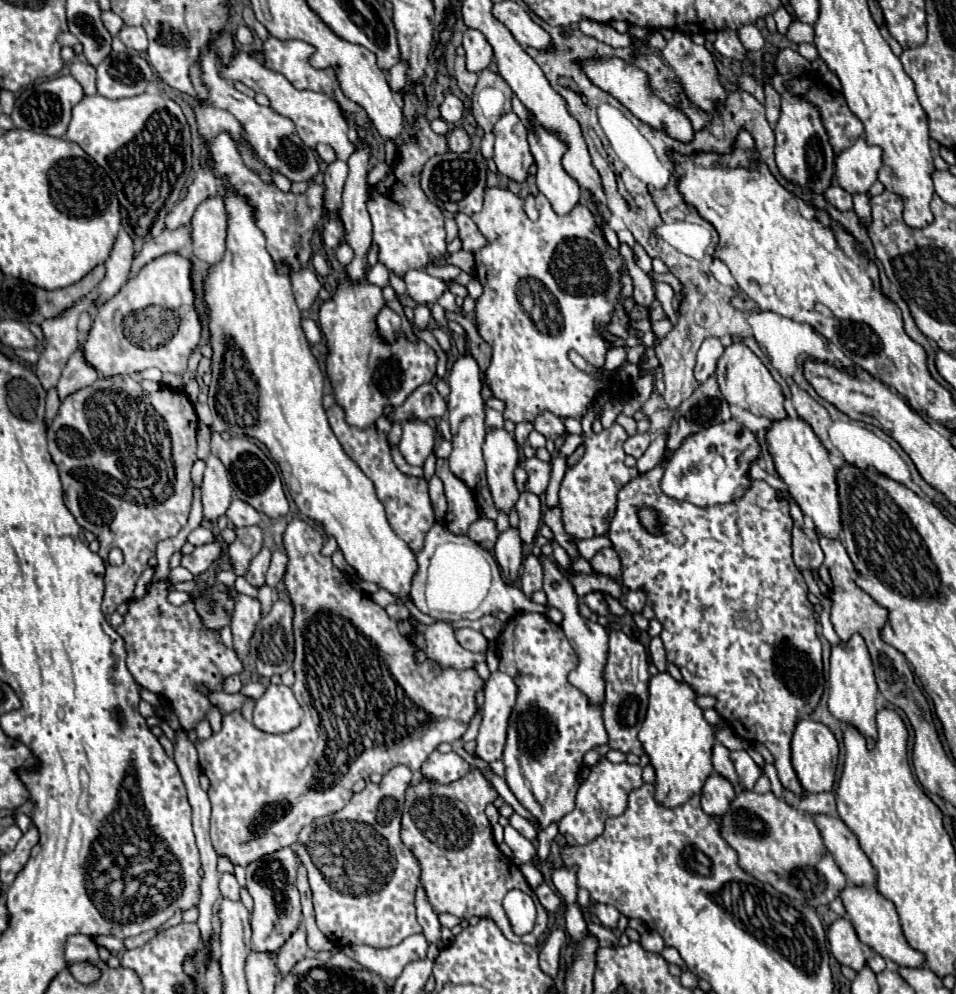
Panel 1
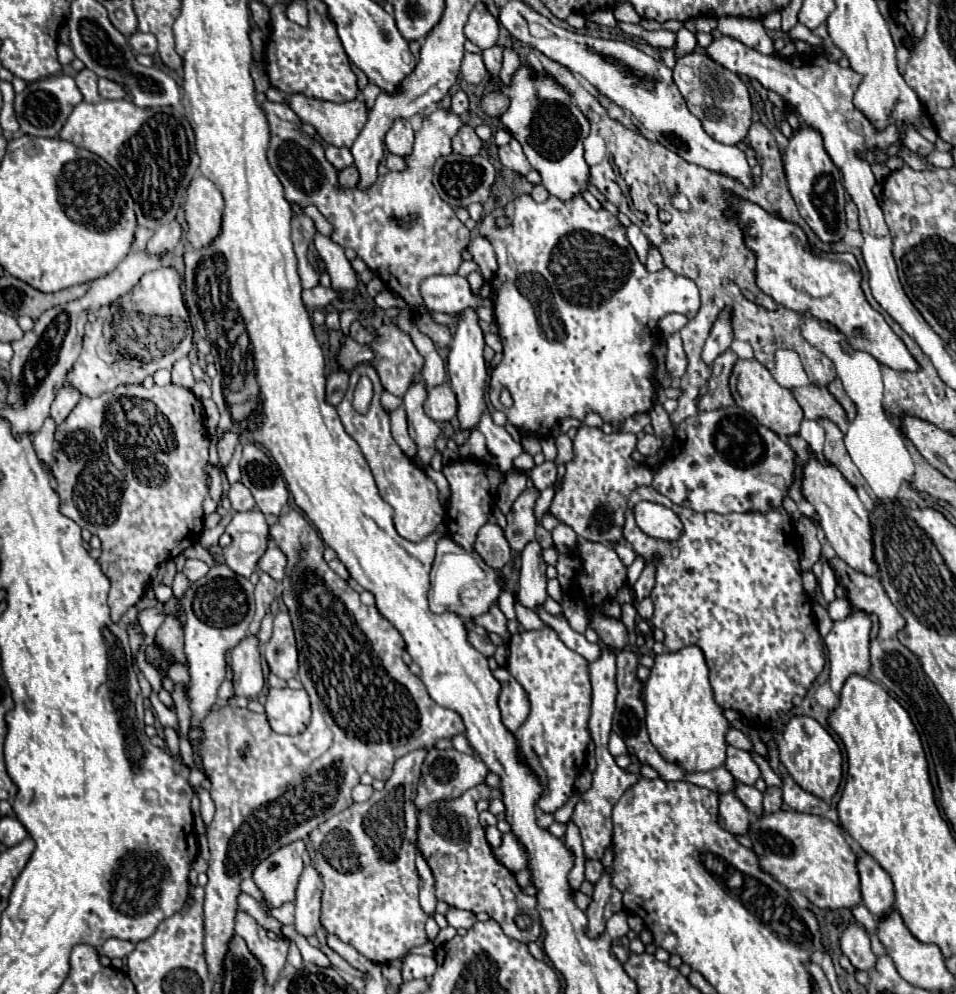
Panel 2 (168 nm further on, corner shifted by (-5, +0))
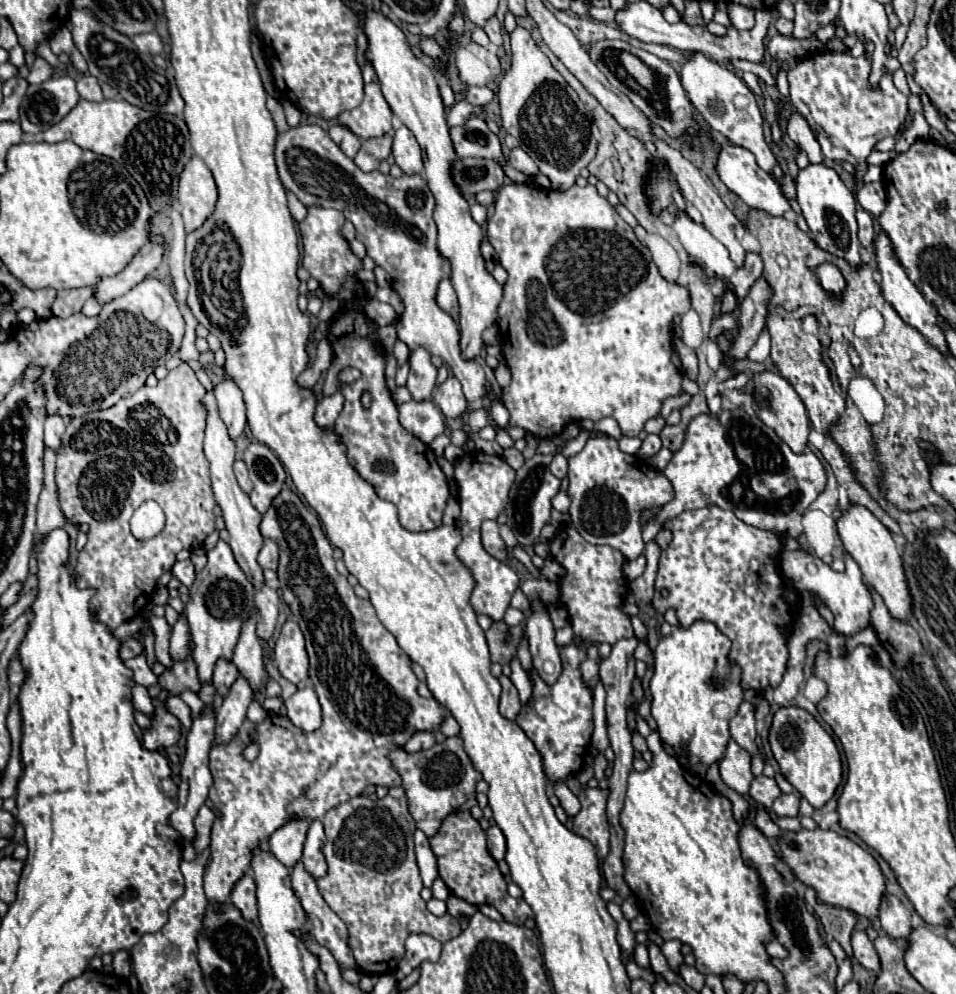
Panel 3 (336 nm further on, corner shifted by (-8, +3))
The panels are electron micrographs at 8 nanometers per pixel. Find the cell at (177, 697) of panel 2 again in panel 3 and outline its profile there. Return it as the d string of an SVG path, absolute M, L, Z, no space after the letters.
M184 613L180 615L180 621L174 625L170 639L170 653L174 659L184 659L188 655L188 621Z

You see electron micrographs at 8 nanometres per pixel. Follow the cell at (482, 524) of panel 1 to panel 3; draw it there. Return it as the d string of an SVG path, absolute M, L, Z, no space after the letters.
M484 521L482 523L482 545L498 561L506 559L506 545L504 545L500 533L498 533L498 523L496 521Z

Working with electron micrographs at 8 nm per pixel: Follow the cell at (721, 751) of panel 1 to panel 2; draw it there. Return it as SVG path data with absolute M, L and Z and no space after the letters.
M735 780L735 784L733 784L735 788L735 794L737 794L737 798L749 808L749 810L753 810L757 816L763 812L763 806L761 806L761 792L757 790L757 788L753 788L753 786L747 786L747 784L743 784L743 782L739 782L739 780Z

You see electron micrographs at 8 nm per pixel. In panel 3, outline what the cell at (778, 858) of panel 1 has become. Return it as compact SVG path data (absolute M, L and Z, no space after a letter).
M802 829L800 833L788 831L780 837L780 841L776 841L776 845L782 851L784 863L794 869L796 877L804 885L814 887L824 903L848 909L866 919L878 917L882 897L886 895L886 879L878 861L860 845L830 829Z

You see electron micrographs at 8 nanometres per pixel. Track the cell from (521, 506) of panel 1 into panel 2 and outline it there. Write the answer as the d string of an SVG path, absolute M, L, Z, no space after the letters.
M531 540L521 552L521 578L517 596L517 600L531 610L535 610L535 606L543 604L547 598L545 568L547 564L541 558L541 546L537 540Z

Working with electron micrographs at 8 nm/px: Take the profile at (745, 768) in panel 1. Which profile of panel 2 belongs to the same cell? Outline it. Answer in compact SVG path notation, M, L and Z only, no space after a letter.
M727 746L725 768L733 774L735 780L741 780L743 784L755 784L761 778L759 766L753 762L751 754L733 746Z

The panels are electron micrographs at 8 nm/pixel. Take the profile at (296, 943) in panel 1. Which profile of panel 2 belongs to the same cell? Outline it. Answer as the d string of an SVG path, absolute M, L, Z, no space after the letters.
M305 866L297 886L295 900L295 930L305 938L315 934L321 914L321 878L311 866Z

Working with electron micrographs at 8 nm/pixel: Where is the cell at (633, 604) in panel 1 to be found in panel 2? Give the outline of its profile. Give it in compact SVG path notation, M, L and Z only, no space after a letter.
M647 564L639 576L639 580L635 582L633 590L635 590L635 602L641 602L643 598L647 598L651 594L655 586L655 564Z

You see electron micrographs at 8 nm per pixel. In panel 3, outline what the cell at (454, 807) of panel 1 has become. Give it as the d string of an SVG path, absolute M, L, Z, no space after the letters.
M468 811L446 817L436 837L430 839L430 847L438 859L438 873L452 895L472 905L492 905L504 915L506 921L514 925L522 925L528 917L532 917L532 909L524 899L514 899L508 895L506 881L498 869L498 863L486 849L486 833Z

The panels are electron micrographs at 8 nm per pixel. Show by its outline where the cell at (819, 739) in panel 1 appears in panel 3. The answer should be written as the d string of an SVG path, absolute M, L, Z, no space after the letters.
M780 707L774 713L768 733L772 755L786 781L806 799L814 809L820 809L842 781L842 761L834 739L820 727L820 723L800 707Z

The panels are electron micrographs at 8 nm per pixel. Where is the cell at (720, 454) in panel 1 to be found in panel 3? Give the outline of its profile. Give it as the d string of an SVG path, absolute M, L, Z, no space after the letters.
M742 407L722 411L718 421L710 415L698 415L686 427L684 443L662 471L676 491L674 499L642 525L644 541L652 541L660 525L682 511L706 505L718 505L732 511L740 521L796 539L802 533L802 515L808 505L824 491L826 471L812 451L796 455L754 411Z

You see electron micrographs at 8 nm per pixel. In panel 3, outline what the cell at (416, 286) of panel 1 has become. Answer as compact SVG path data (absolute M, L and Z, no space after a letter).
M450 279L440 281L436 301L438 301L438 307L444 309L450 317L454 317L454 319L458 317L458 299L456 299L456 291L454 291Z

